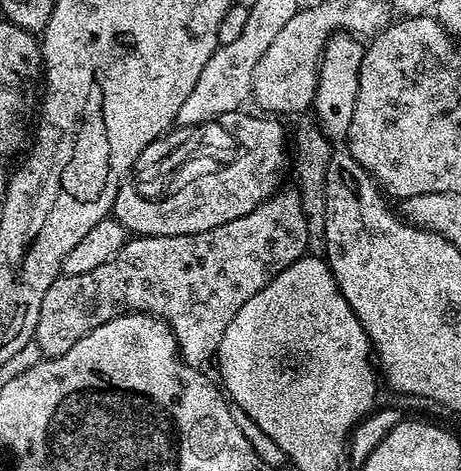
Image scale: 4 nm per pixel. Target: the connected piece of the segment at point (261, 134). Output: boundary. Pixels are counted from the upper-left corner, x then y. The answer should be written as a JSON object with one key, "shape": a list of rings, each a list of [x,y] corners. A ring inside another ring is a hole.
{"shape":[[[237,111],[220,115],[217,124],[226,128],[226,132],[234,137],[238,145],[238,154],[234,165],[226,169],[226,173],[214,173],[214,177],[202,177],[202,181],[194,181],[194,185],[187,185],[178,193],[178,197],[170,197],[170,201],[162,201],[162,205],[146,205],[146,201],[138,201],[129,183],[123,183],[118,187],[118,194],[114,200],[112,210],[113,220],[118,221],[126,228],[127,234],[139,237],[171,237],[172,235],[196,235],[200,231],[212,231],[212,227],[220,227],[224,223],[232,223],[232,219],[240,219],[260,207],[272,196],[279,192],[283,184],[282,172],[288,169],[288,133],[281,125],[281,120],[270,115],[258,115],[253,117],[247,111]]]}

